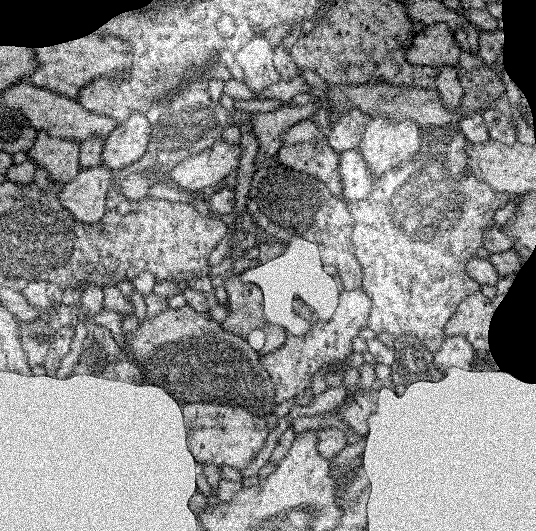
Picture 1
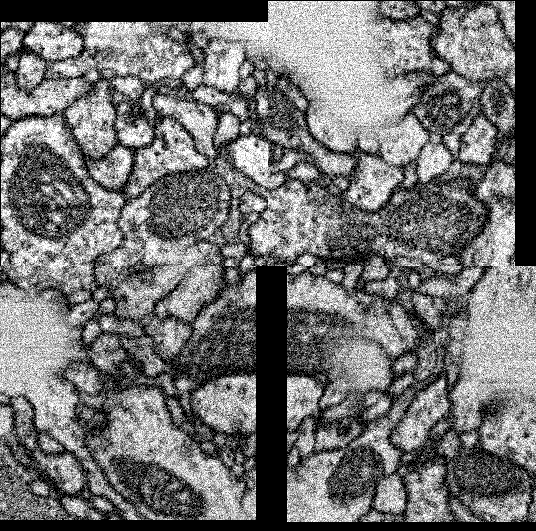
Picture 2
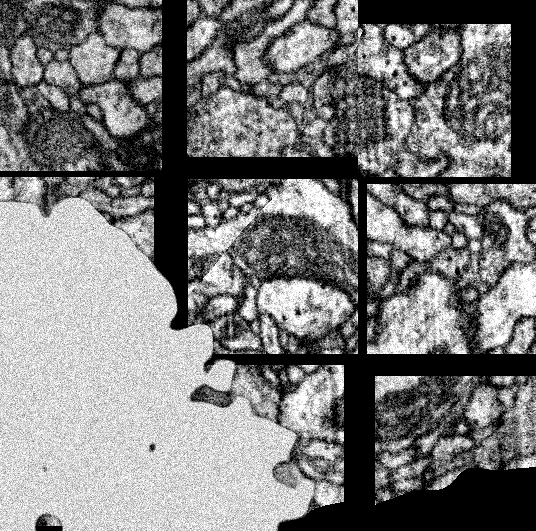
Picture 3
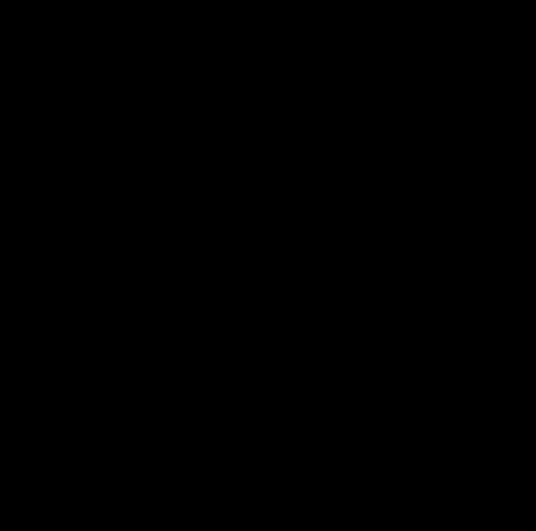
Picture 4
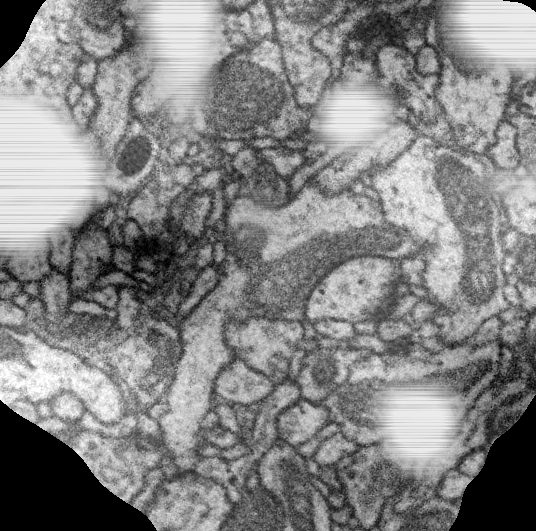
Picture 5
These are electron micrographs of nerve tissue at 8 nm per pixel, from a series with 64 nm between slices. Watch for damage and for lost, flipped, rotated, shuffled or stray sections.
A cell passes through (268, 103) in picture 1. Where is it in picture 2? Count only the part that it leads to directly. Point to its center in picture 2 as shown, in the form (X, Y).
(239, 110)

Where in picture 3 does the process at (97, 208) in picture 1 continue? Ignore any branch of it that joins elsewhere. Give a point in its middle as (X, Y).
(124, 117)

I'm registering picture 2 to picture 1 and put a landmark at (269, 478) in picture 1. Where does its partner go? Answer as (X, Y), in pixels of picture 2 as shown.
(188, 444)

